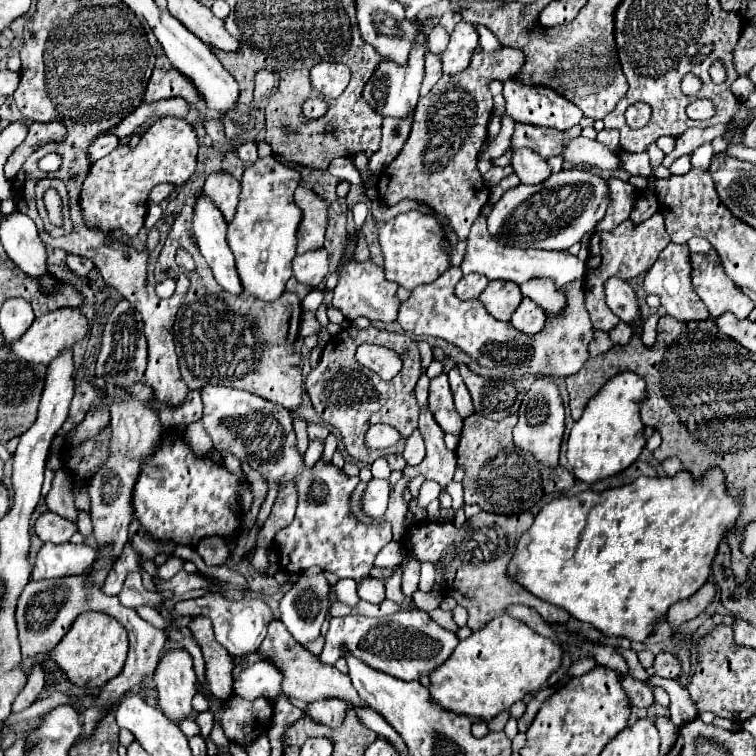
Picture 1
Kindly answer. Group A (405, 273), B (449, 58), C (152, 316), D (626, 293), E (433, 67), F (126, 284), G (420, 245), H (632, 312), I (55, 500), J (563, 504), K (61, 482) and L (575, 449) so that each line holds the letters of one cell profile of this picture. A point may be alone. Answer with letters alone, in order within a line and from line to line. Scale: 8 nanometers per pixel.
A G
B
C F
D H
E
I K
J
L

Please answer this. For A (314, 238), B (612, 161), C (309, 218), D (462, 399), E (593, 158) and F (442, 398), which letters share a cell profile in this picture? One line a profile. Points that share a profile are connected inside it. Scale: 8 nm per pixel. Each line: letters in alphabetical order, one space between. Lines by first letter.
A C
B E
D
F

